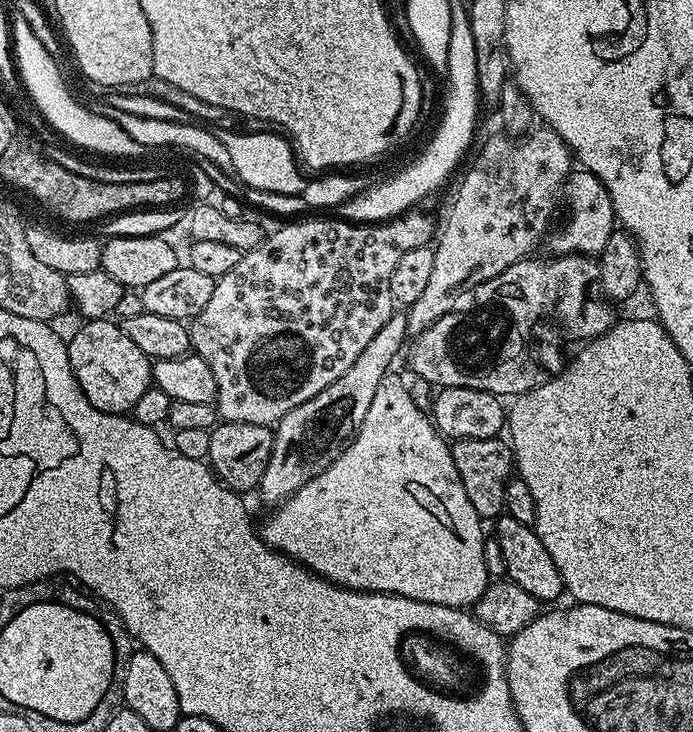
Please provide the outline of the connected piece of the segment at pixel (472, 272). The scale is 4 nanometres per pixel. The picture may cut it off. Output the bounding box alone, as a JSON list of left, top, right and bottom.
[406,126,574,334]

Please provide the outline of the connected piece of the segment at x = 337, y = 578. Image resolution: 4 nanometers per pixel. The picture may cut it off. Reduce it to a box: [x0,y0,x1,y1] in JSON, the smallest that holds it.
[262,370,490,610]

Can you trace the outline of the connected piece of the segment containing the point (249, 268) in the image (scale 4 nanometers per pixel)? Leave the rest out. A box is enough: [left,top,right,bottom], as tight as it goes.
[190,210,438,426]

